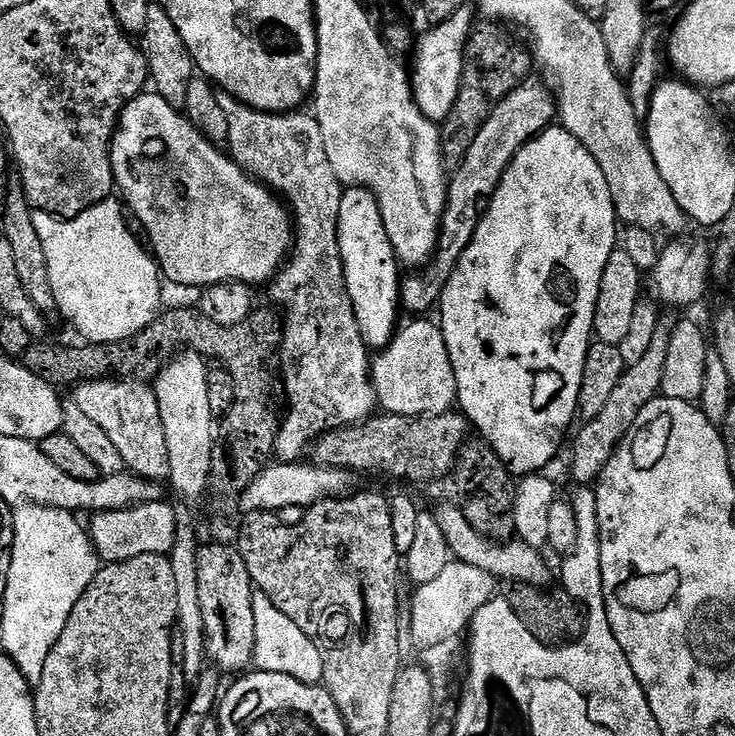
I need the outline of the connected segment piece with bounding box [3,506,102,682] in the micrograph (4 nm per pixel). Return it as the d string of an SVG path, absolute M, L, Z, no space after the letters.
M32 506L27 509L28 521L19 533L18 540L24 544L24 565L19 565L20 601L16 604L16 612L12 612L4 620L3 651L11 656L19 665L21 672L29 681L38 682L46 670L46 658L52 652L52 647L60 641L61 634L66 630L68 619L72 616L74 606L86 594L86 590L100 573L102 557L96 551L95 543L89 529L79 524L77 517L61 508L41 508Z

